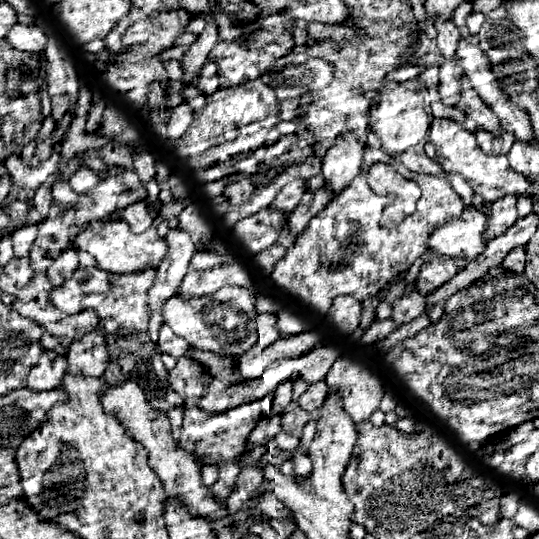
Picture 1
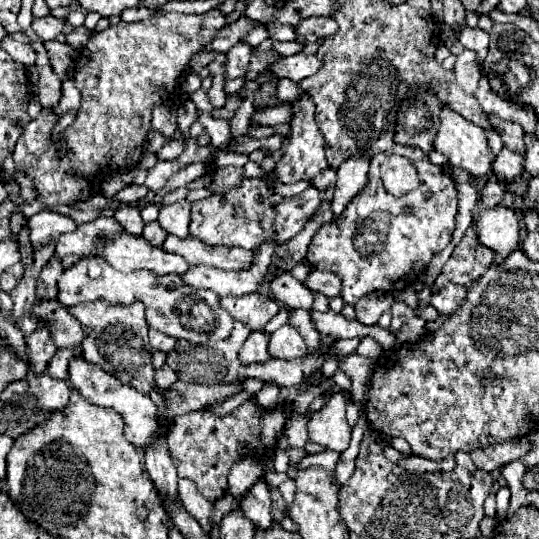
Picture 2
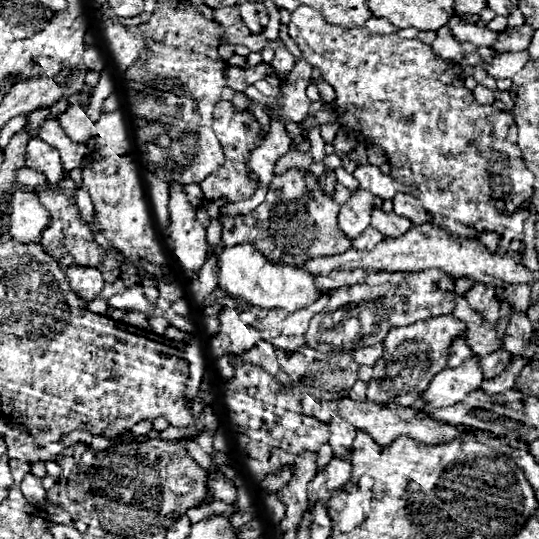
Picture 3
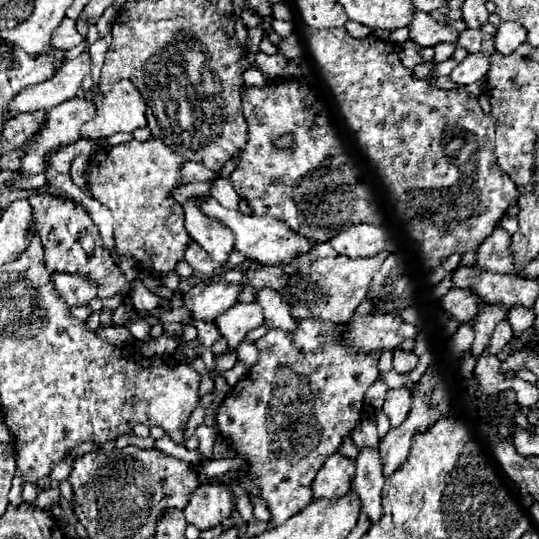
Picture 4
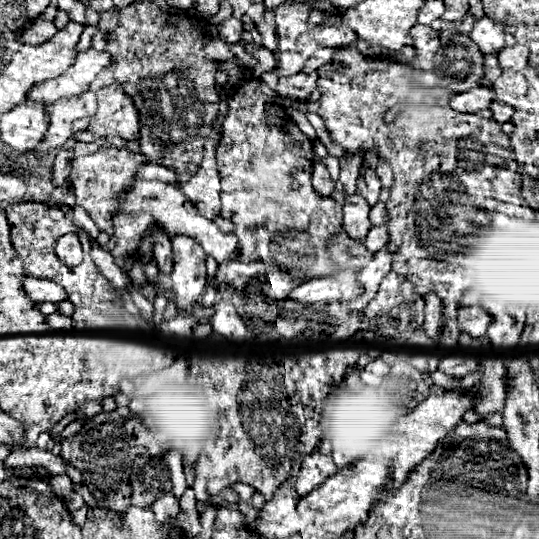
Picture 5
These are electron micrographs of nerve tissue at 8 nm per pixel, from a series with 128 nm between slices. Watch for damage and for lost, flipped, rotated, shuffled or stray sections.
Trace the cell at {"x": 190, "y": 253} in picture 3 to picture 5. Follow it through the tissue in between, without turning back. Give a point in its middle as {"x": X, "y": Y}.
{"x": 188, "y": 278}

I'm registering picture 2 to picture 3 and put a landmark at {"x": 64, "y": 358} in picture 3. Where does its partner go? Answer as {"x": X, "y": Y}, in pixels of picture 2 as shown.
{"x": 483, "y": 374}

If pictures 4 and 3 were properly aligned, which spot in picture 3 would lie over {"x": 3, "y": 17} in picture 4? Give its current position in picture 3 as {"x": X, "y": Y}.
{"x": 23, "y": 28}

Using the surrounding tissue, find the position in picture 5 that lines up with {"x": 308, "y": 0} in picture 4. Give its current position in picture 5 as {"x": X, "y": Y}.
{"x": 329, "y": 15}

